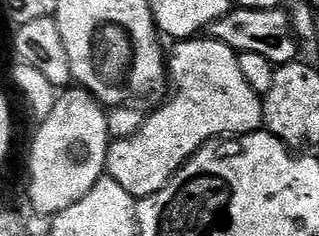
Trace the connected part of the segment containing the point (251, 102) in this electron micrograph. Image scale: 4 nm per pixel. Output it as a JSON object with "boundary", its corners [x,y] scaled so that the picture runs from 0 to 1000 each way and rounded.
{"boundary":[[[661,161],[567,169],[549,199],[542,220],[536,208],[520,267],[533,356],[542,377],[552,369],[552,394],[539,411],[530,403],[498,445],[505,458],[492,475],[470,479],[429,559],[414,559],[379,593],[354,589],[339,614],[335,742],[370,771],[382,805],[429,839],[508,805],[508,788],[520,788],[520,771],[545,754],[552,725],[633,614],[680,585],[774,576],[784,559],[809,559],[828,542],[828,428],[818,394],[784,381],[784,347],[771,347],[759,314],[752,242],[737,212]]]}

